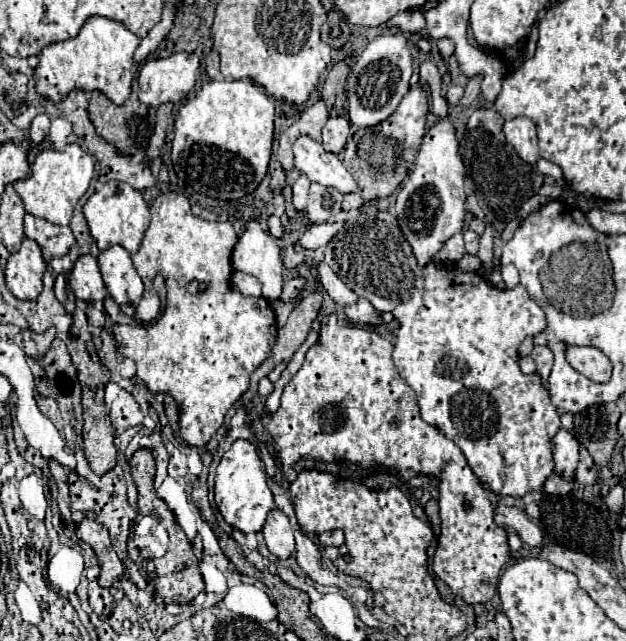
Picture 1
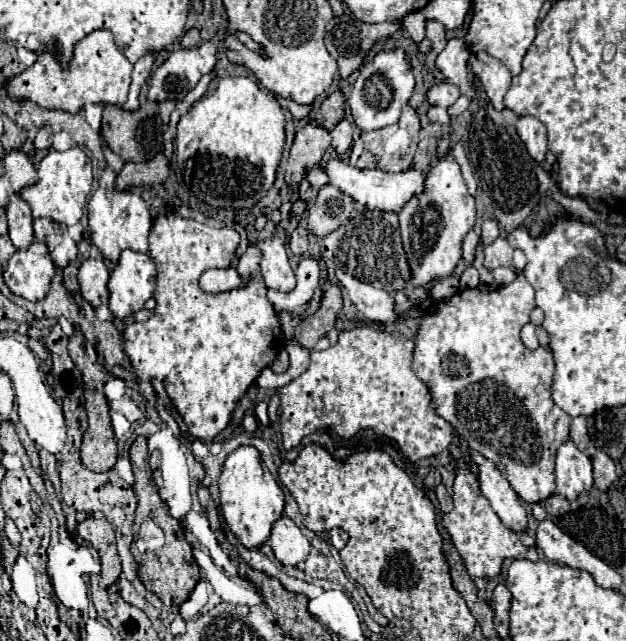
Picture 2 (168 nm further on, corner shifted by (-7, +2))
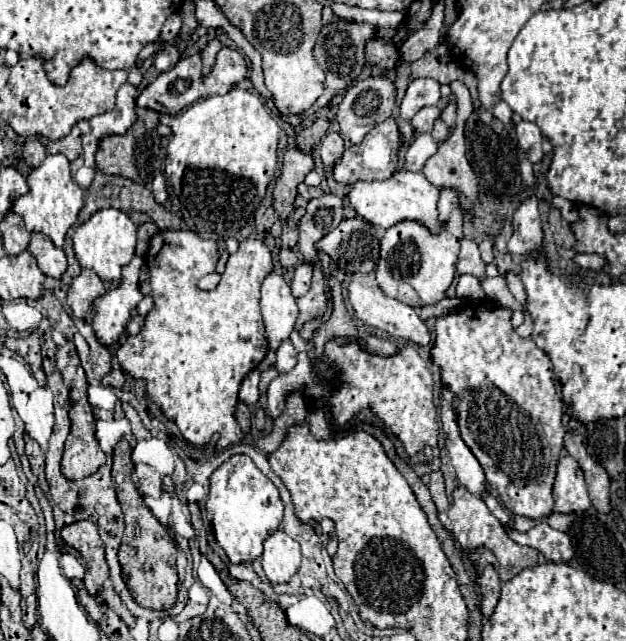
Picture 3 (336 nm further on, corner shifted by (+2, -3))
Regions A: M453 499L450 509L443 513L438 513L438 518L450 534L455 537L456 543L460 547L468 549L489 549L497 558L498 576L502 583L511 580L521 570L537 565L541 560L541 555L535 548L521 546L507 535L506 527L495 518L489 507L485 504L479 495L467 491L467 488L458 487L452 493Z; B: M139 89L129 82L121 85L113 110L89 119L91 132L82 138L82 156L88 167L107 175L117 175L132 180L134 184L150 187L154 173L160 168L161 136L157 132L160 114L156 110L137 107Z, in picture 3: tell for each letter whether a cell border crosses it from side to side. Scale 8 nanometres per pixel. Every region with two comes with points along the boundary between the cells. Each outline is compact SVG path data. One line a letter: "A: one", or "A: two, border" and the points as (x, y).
A: one
B: two, border (137, 107), (136, 120), (123, 133), (106, 135), (98, 143), (94, 153), (95, 167)

